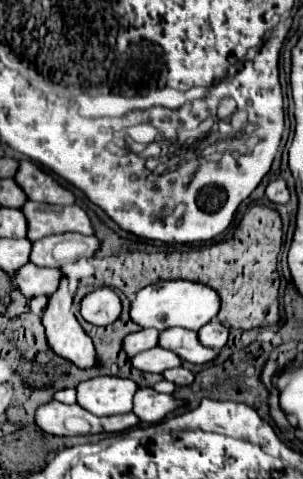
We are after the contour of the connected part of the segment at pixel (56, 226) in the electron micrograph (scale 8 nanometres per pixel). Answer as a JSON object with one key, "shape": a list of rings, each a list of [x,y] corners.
{"shape":[[[26,202],[22,208],[28,232],[26,238],[36,242],[50,234],[64,234],[64,232],[78,232],[84,236],[92,236],[92,224],[86,212],[72,204],[72,206],[50,206],[40,202]]]}

